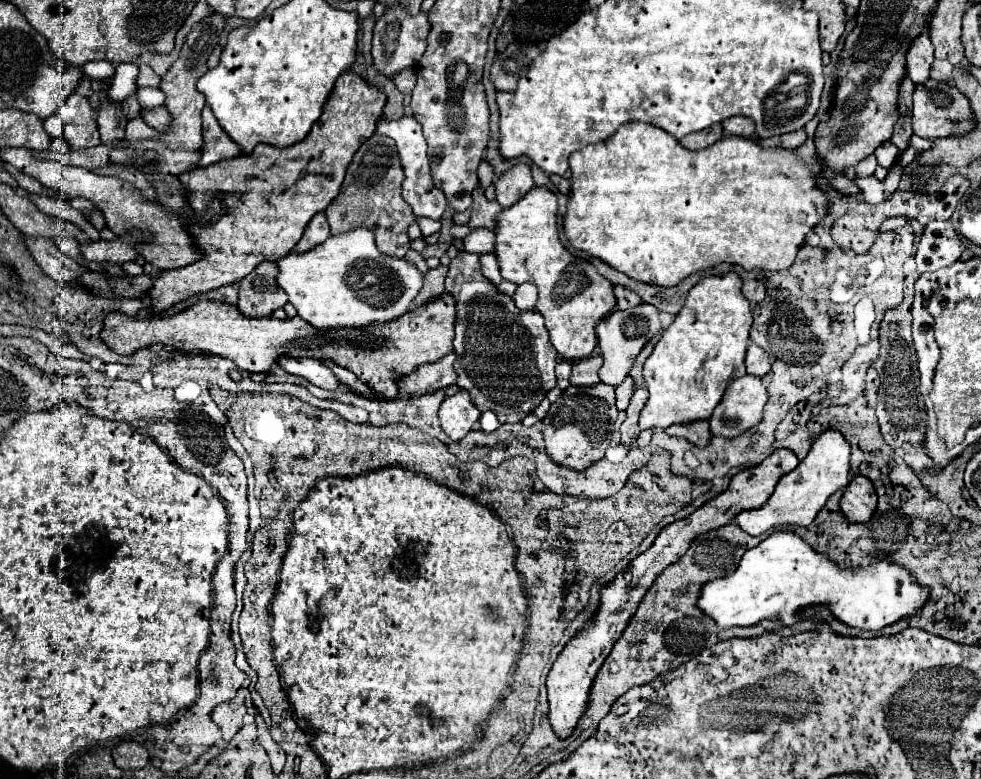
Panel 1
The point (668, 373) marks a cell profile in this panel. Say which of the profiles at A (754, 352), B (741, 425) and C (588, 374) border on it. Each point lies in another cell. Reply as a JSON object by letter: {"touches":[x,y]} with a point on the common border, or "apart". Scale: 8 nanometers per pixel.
{"A":{"touches":[745,358]},"B":{"touches":[724,395]},"C":"apart"}

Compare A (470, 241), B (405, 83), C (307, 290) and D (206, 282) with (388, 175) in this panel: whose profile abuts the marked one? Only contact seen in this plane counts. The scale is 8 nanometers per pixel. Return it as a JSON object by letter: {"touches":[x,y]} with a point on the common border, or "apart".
{"A":"apart","B":"apart","C":{"touches":[374,240]},"D":{"touches":[346,169]}}

